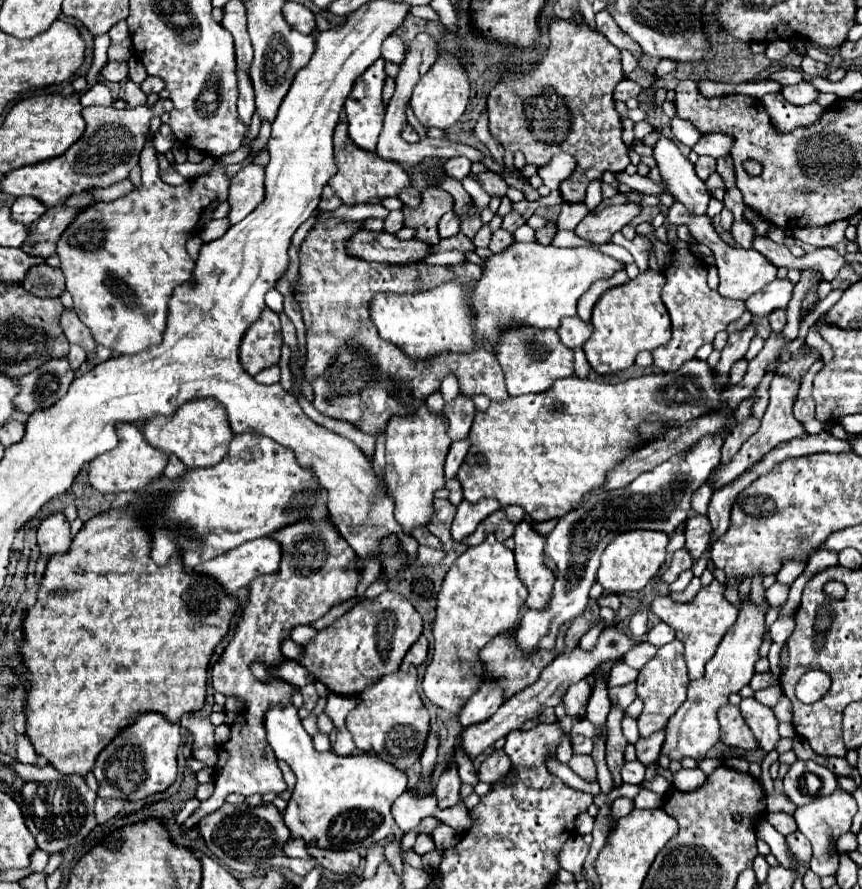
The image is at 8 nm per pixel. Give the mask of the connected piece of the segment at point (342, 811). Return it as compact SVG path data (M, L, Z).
M275 705L265 711L265 729L267 729L267 743L271 745L277 759L289 763L293 773L297 775L297 783L293 789L293 797L287 803L283 813L285 825L289 827L293 837L303 837L307 843L313 839L317 847L331 847L331 849L369 849L371 845L383 841L395 831L395 819L391 815L393 801L407 791L407 773L385 763L373 753L359 753L339 757L333 753L317 753L313 747L311 737L301 725L295 705Z

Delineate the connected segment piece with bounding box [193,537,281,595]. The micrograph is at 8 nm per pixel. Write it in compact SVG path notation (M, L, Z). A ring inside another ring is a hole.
M253 539L249 543L243 543L241 547L235 547L233 551L227 551L225 555L219 555L217 559L211 559L211 563L201 563L193 569L195 575L207 575L211 579L215 579L229 595L235 593L237 589L245 587L247 583L251 583L257 575L265 575L265 573L273 573L279 567L279 559L281 559L281 549L277 547L277 543L273 543L273 539Z

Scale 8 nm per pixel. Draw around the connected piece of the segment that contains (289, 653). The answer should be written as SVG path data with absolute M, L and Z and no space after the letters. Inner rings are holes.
M286 638L281 650L287 659L297 660L303 655L303 647L296 644L291 638Z

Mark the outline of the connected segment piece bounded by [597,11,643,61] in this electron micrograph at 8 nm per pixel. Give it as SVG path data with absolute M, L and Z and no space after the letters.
M607 11L597 13L597 29L599 29L615 47L631 51L633 57L635 57L637 61L641 61L643 49L641 49L629 35L625 35L625 33L617 27L617 23L613 23L613 17L611 17Z

